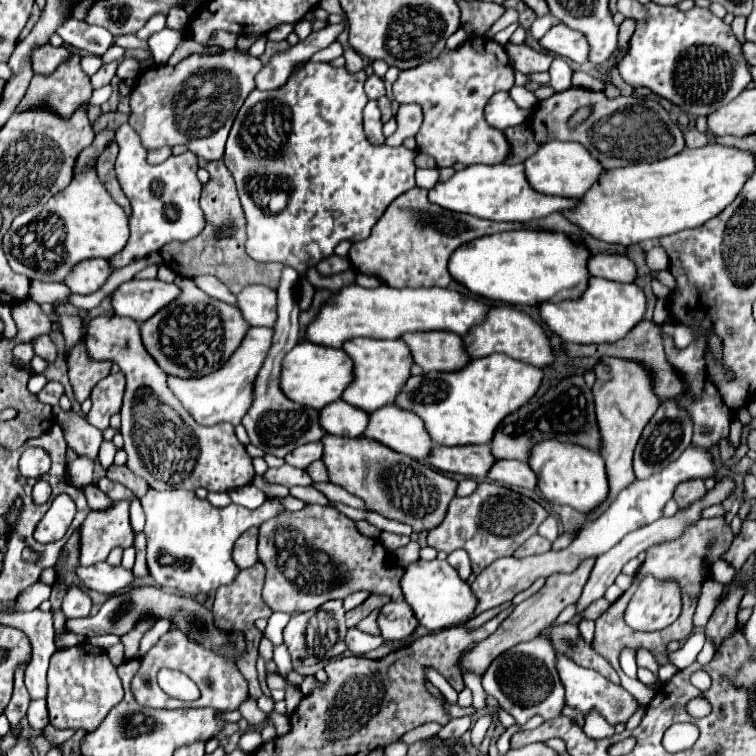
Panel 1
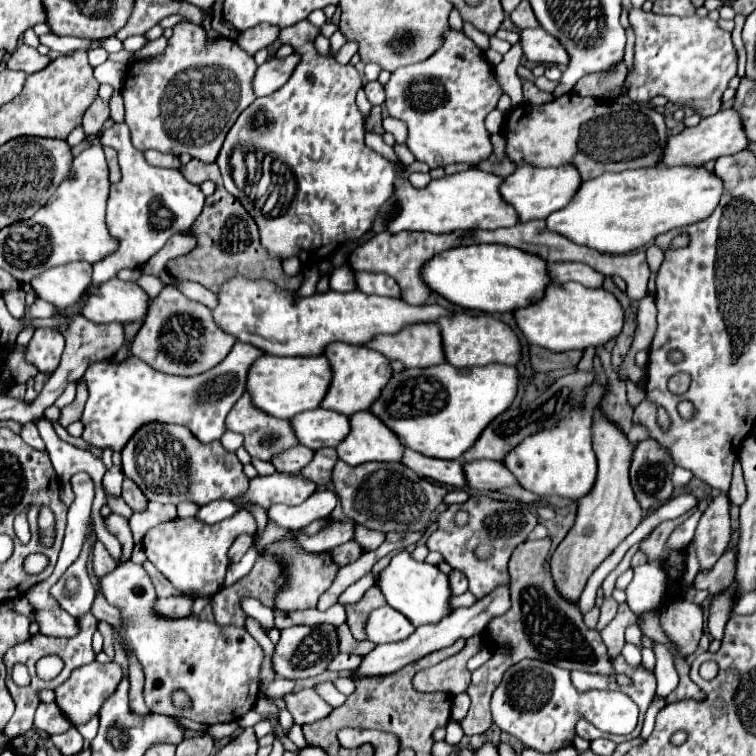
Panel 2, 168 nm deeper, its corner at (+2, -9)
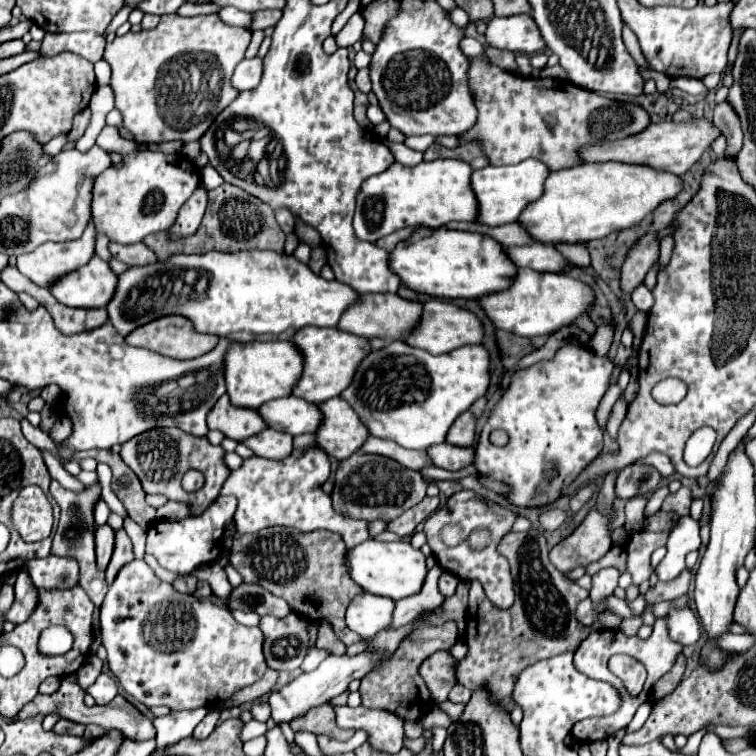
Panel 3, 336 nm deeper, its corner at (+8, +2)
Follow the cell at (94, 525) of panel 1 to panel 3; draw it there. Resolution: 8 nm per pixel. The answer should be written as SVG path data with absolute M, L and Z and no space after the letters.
M102 525L94 529L94 543L96 543L96 561L98 569L104 571L114 549L114 529L110 525Z

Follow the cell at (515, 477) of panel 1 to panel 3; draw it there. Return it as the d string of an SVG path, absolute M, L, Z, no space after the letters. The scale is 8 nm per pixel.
M450 443L432 445L432 449L426 451L428 457L432 457L432 463L436 467L448 469L448 471L460 471L468 465L474 465L476 453L472 447L456 447Z

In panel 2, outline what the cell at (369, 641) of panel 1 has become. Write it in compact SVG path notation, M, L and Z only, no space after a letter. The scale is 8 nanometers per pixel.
M338 654L334 656L334 660L330 662L330 668L326 670L332 670L332 672L352 672L358 664L360 664L362 656L354 656L354 654Z

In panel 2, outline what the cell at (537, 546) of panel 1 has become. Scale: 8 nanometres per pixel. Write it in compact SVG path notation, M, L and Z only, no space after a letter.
M550 538L542 540L526 540L512 552L510 558L510 576L512 576L512 606L502 616L490 620L490 626L482 632L482 638L488 646L492 646L492 658L472 672L472 684L466 690L472 698L472 706L464 720L458 724L462 726L464 736L484 734L492 726L490 714L490 698L494 688L502 682L506 668L518 664L524 658L544 660L554 666L562 666L566 670L584 670L584 672L598 672L610 674L612 664L606 654L606 646L602 644L600 632L586 628L582 610L578 604L570 604L556 588L552 574L544 568L544 562L550 554Z

